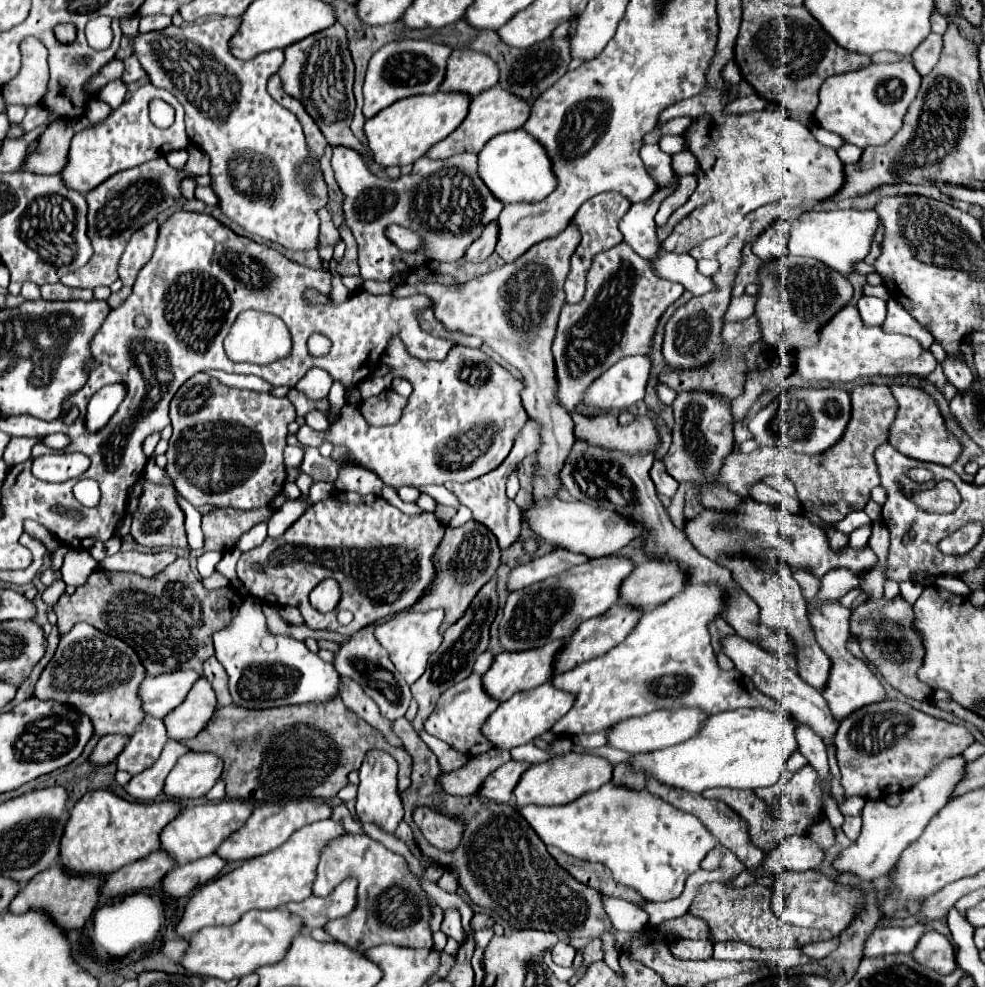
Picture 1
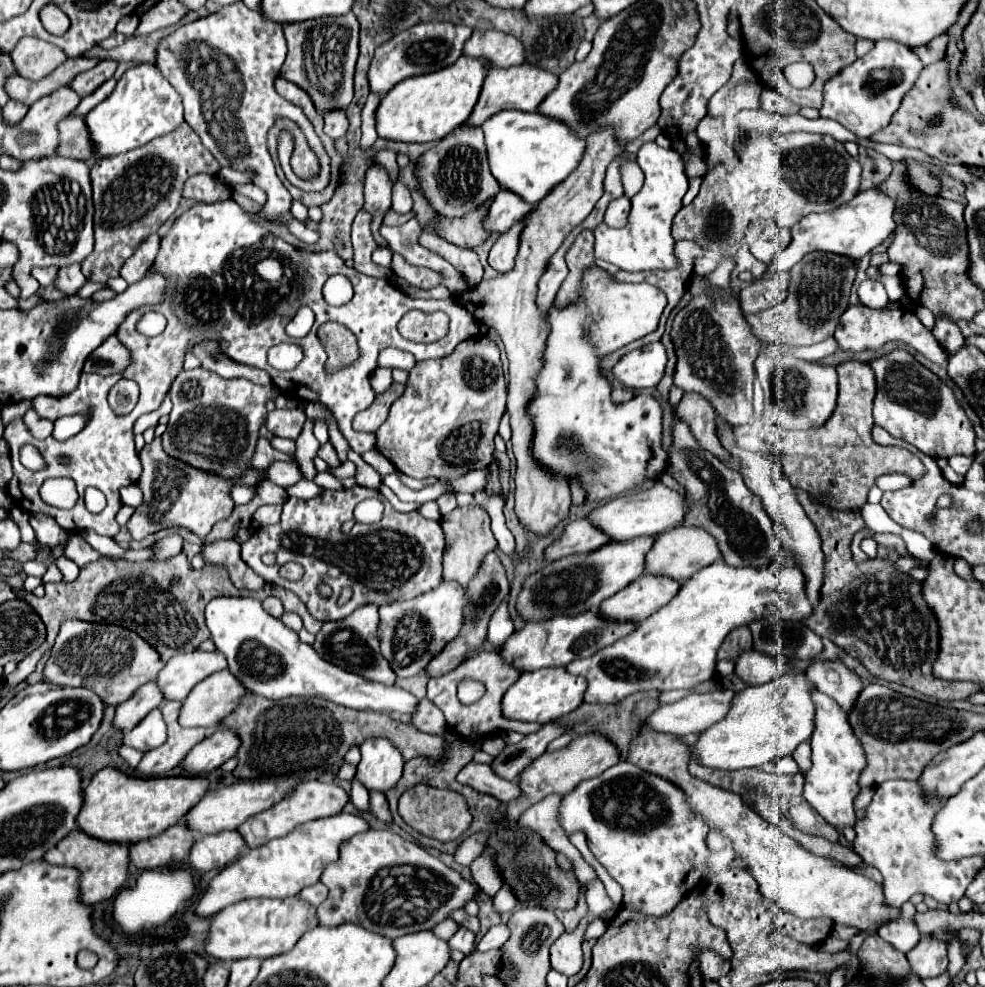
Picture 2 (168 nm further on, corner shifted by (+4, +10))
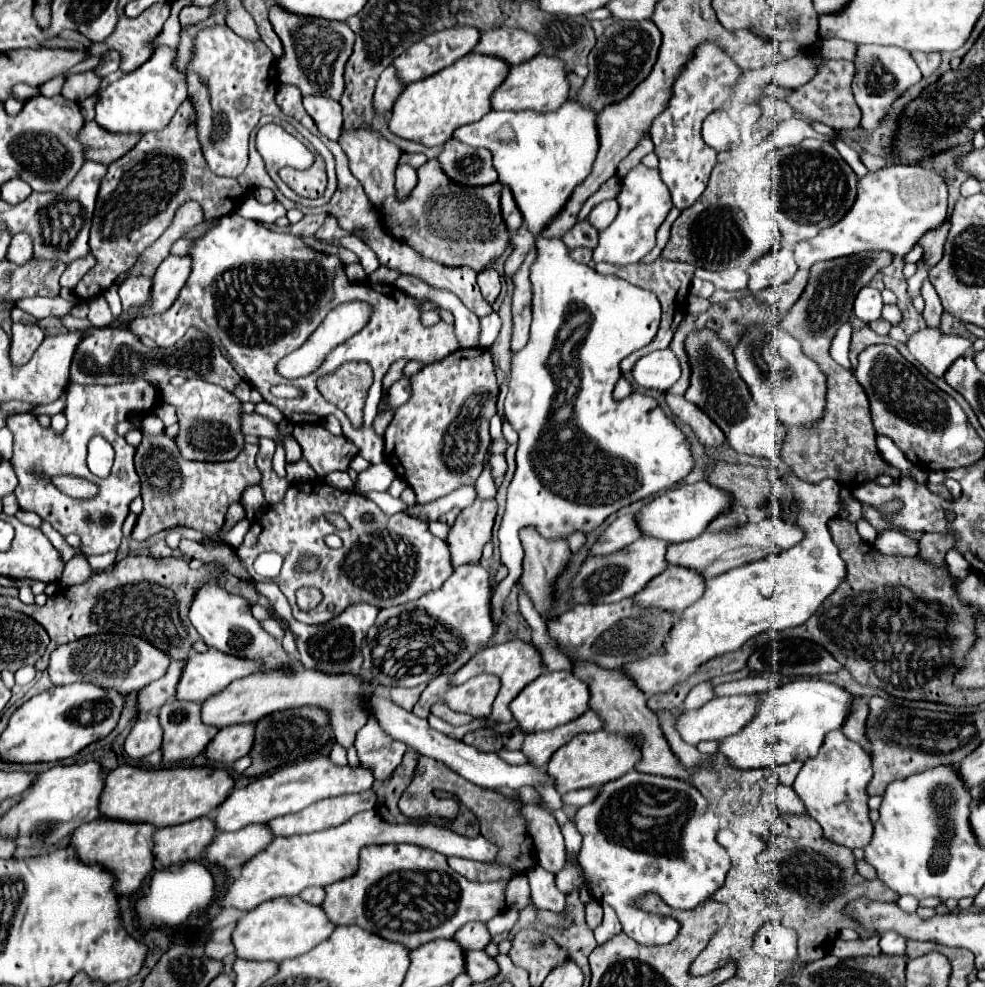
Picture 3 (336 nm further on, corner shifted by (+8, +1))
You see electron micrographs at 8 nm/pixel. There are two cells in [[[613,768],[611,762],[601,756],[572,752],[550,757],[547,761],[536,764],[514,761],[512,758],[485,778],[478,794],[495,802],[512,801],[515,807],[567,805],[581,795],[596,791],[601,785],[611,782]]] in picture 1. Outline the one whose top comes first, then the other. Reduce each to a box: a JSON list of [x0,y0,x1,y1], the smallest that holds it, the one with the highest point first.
[[512,752,613,807],[478,758,532,803]]

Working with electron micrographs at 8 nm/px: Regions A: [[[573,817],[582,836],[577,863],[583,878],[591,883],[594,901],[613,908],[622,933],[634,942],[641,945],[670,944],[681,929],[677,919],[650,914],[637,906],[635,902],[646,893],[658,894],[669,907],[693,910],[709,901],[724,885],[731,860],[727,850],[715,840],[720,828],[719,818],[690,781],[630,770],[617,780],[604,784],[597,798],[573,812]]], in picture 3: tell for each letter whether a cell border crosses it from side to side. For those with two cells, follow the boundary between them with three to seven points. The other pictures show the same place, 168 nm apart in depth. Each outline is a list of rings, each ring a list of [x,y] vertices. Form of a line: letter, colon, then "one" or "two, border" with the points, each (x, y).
A: one

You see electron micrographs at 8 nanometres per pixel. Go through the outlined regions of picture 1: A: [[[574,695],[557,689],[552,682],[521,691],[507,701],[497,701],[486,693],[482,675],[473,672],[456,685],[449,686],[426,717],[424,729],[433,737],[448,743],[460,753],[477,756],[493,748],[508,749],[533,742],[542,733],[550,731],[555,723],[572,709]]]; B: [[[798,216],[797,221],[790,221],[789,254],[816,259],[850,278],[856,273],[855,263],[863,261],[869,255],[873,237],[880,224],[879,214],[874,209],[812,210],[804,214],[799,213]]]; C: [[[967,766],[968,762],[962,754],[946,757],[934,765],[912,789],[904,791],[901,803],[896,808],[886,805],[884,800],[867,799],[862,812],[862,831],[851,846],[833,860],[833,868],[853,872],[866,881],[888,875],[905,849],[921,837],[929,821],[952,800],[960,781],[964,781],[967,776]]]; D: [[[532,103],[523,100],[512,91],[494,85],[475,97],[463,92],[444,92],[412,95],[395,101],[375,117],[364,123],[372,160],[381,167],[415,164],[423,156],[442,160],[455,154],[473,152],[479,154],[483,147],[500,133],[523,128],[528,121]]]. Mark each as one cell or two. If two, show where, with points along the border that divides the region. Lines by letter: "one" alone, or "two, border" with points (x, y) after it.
A: two, border (500, 702), (481, 728), (482, 733), (495, 746)
B: one
C: one
D: two, border (472, 97), (468, 106), (468, 113), (462, 121), (450, 134), (439, 140), (426, 155)

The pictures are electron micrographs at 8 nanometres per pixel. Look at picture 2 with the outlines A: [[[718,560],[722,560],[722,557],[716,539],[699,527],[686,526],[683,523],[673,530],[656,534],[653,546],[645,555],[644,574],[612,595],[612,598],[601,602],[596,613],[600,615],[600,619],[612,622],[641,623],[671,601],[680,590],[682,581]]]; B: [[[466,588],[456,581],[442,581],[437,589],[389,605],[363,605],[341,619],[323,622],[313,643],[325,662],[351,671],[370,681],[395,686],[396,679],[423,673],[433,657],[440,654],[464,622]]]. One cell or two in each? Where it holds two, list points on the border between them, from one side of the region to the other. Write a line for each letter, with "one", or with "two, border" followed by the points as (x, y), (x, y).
A: two, border (643, 574), (668, 575), (680, 582)
B: two, border (378, 606), (377, 637), (380, 653), (388, 662), (397, 678)

